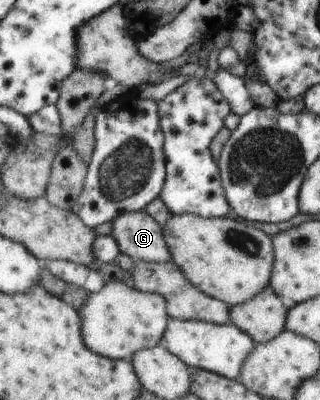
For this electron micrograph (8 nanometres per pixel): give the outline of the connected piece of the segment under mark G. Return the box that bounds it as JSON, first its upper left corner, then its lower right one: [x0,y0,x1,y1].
[111,211,173,264]

